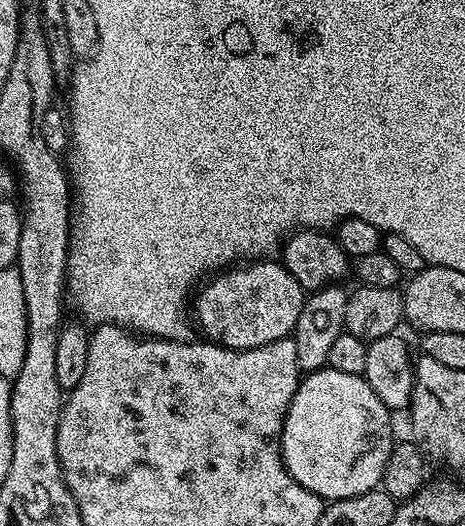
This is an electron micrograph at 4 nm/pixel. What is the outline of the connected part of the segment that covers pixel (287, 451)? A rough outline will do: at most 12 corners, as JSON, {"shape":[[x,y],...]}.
{"shape":[[365,377],[299,380],[282,462],[317,497],[375,488],[391,410]]}

